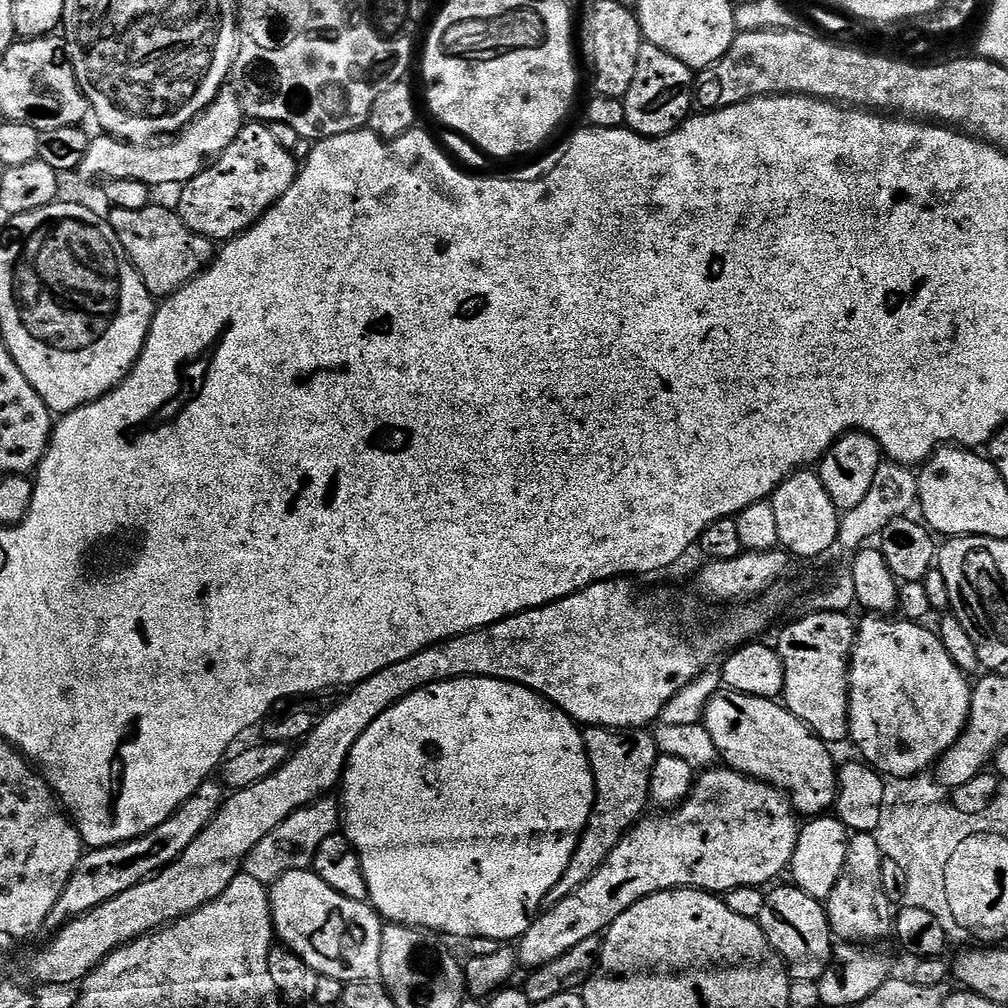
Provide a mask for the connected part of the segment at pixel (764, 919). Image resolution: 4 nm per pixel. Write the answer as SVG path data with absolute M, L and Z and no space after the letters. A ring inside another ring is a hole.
M773 887L771 889L773 892L769 891L765 895L758 923L760 929L766 934L772 949L784 961L792 980L818 982L822 978L822 974L826 974L832 961L834 937L828 921L828 913L821 901L810 898L810 894L806 894L801 888L787 887Z

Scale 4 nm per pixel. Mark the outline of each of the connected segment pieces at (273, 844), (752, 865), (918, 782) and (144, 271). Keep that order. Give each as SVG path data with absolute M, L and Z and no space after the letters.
M330 796L320 797L315 803L300 808L290 818L283 820L250 852L244 863L244 871L252 878L257 878L266 886L270 886L282 874L295 869L309 869L319 846L322 846L326 838L337 833L342 820L339 803L332 799Z
M713 766L707 770L701 771L699 775L697 775L696 777L696 783L692 785L691 796L689 796L688 799L685 800L683 804L671 810L661 811L659 814L656 815L660 816L650 817L651 815L649 815L647 818L641 819L639 822L633 824L632 827L629 828L627 832L623 833L623 835L621 835L619 839L617 839L620 841L618 841L617 844L614 845L613 848L609 850L608 857L606 857L605 860L602 861L601 864L597 866L596 873L594 873L593 876L589 878L589 880L582 881L581 884L578 885L577 888L574 889L572 893L569 894L569 896L562 897L561 900L558 901L557 904L553 906L553 908L545 907L543 911L541 911L539 915L537 915L536 919L532 921L530 930L526 930L526 934L520 937L518 941L518 960L519 963L523 965L523 967L525 964L526 966L525 969L531 970L533 968L541 968L542 966L546 966L546 962L554 962L554 958L562 958L562 954L566 954L566 950L574 950L574 946L578 946L578 942L586 942L586 938L594 938L595 936L600 936L601 934L607 932L608 927L610 927L610 925L614 923L614 921L617 918L619 918L623 912L625 912L626 910L630 910L630 906L634 906L634 902L638 902L642 898L646 898L650 894L658 894L659 892L669 892L669 890L672 888L693 888L694 890L698 890L699 892L710 892L713 894L727 894L733 892L734 890L738 890L739 888L763 889L765 887L764 884L769 883L768 885L771 885L773 882L776 882L776 881L771 882L771 880L776 880L779 878L780 875L783 874L783 872L785 875L785 873L789 871L790 865L792 863L792 855L794 854L794 846L798 842L798 834L800 833L801 830L801 825L799 823L796 824L796 820L798 821L798 816L792 807L791 800L789 800L788 797L785 796L783 792L780 791L780 789L774 788L770 784L764 784L761 780L752 780L748 776L743 776L741 772L735 772L735 770L727 766Z
M932 778L892 780L885 783L881 810L886 810L886 804L894 808L894 824L890 824L892 828L888 828L888 822L886 826L877 826L884 828L886 836L880 853L886 855L887 852L892 852L894 856L898 856L894 863L906 874L906 898L902 901L903 907L929 911L945 936L959 937L960 927L958 922L954 922L954 914L950 914L950 906L946 902L946 866L950 866L954 850L958 850L958 846L966 842L964 832L973 832L976 836L980 820L968 820L968 814L962 814L962 810L952 804L949 789L943 788Z
M149 206L140 210L112 208L109 213L106 219L114 230L121 253L136 267L153 298L173 296L179 288L195 280L214 259L213 241L190 230L179 211Z

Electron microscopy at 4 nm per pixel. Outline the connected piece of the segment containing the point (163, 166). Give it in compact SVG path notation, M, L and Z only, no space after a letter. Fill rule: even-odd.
M232 86L221 88L220 92L196 115L185 128L181 128L171 138L161 139L159 142L145 142L143 144L129 144L107 134L93 135L88 141L86 158L82 158L78 169L78 176L84 180L98 180L105 182L116 179L129 179L132 182L142 182L153 189L163 184L189 184L198 174L202 174L220 155L238 138L243 130L246 117L237 89Z

